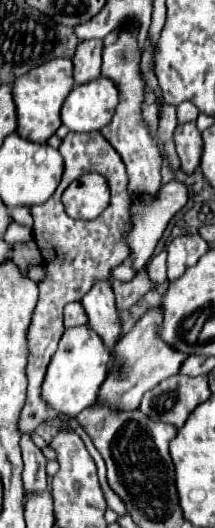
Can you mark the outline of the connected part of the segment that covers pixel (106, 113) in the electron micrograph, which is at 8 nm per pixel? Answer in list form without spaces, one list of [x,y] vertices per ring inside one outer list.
[[[99,76],[97,80],[91,80],[87,84],[75,86],[71,90],[71,94],[67,96],[63,110],[61,110],[61,120],[63,124],[73,130],[73,132],[93,132],[93,130],[101,130],[103,126],[107,126],[115,114],[115,108],[119,104],[119,90],[115,86],[113,80]]]

